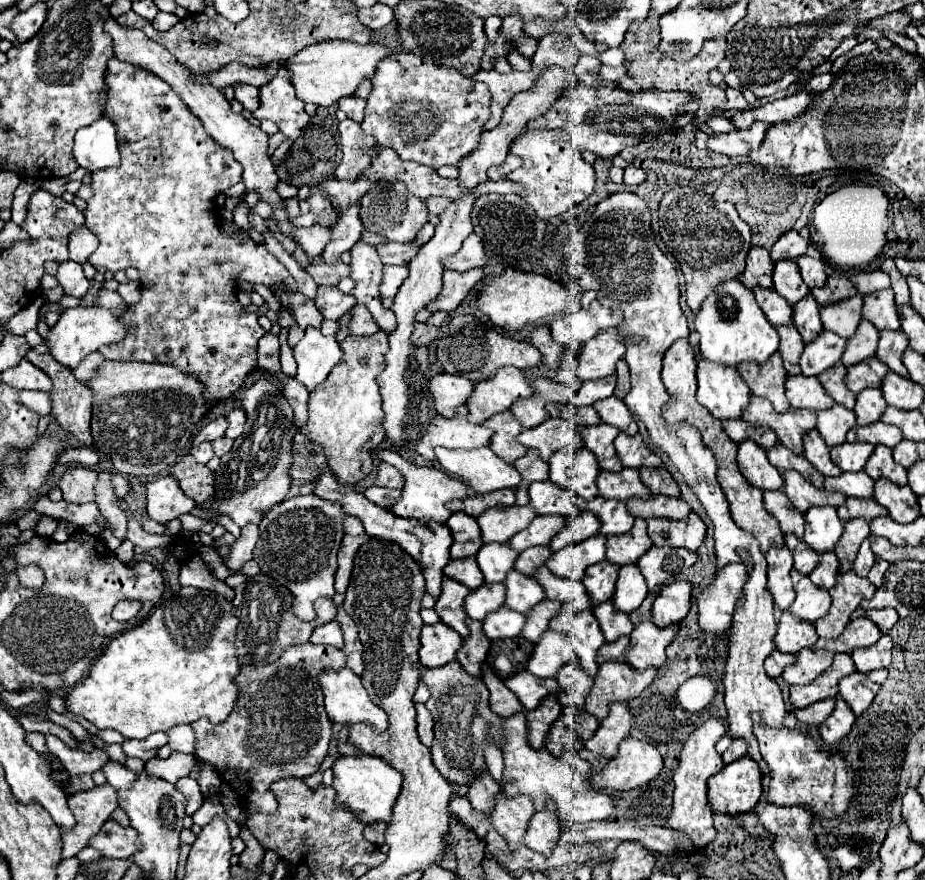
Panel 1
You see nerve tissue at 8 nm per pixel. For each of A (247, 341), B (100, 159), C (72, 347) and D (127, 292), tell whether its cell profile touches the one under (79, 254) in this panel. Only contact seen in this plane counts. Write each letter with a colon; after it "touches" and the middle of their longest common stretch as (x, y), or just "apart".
A: touches (96, 238)
B: apart
C: apart
D: apart

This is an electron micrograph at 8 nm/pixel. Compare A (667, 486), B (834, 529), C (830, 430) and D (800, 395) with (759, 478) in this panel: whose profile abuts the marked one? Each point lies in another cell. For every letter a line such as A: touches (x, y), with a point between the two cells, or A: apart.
A: apart
B: apart
C: apart
D: apart

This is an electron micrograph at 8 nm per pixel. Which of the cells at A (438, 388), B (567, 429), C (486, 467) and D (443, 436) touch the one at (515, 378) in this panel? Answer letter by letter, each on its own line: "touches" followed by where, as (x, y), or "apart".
A: touches (469, 394)
B: apart
C: apart
D: touches (468, 419)

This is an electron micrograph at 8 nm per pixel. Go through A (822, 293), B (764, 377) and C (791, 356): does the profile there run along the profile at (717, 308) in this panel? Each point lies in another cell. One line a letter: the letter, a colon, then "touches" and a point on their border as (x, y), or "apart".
A: apart
B: touches (756, 361)
C: touches (778, 337)

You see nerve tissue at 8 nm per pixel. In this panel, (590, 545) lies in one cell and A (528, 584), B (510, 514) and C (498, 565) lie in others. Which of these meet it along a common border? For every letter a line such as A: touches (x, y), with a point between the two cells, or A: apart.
A: apart
B: apart
C: apart

